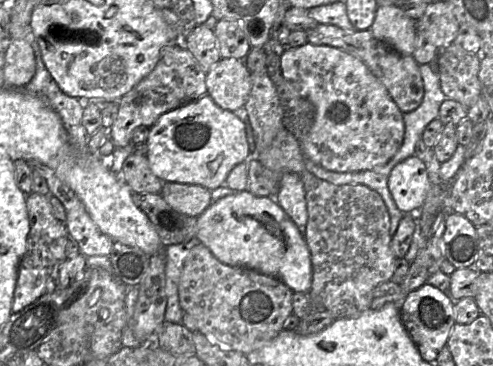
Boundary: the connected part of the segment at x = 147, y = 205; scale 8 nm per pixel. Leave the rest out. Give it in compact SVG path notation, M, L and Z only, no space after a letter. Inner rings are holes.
M133 193L132 198L153 224L164 247L196 236L197 217L176 211L160 193Z

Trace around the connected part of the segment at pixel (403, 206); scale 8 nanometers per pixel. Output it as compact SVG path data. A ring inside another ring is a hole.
M416 156L398 163L389 174L388 188L400 211L410 215L418 212L430 190L425 164Z

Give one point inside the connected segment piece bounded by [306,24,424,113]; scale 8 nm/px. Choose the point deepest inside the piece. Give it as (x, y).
(400, 74)

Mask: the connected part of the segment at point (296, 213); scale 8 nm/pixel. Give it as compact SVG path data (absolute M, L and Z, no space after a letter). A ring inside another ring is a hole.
M281 174L279 191L274 200L304 235L308 214L304 186L297 174Z

